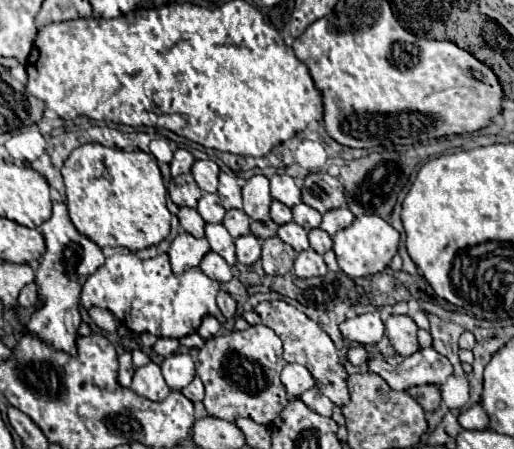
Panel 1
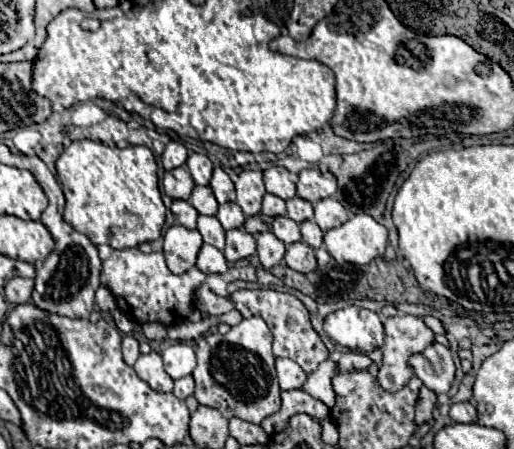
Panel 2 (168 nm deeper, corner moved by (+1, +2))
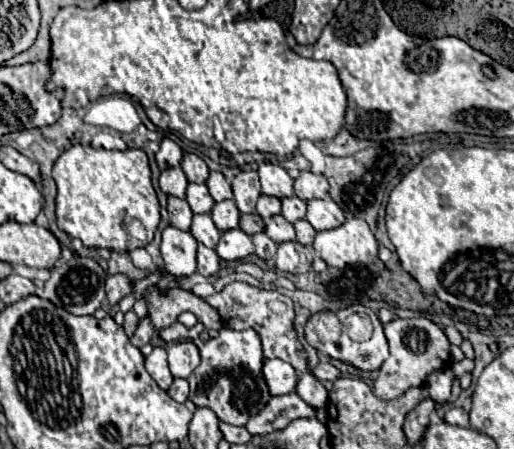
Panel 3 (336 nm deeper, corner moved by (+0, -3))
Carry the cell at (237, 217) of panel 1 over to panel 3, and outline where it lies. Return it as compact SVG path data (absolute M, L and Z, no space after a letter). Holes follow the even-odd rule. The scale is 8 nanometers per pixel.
M222 200L222 202L216 202L212 206L212 212L210 212L214 224L218 230L230 230L230 228L238 228L238 220L240 220L240 212L236 208L236 202L234 200Z

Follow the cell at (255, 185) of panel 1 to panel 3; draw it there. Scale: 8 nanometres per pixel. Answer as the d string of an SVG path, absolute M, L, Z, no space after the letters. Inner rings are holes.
M240 172L232 180L234 202L242 214L250 214L256 208L256 202L262 194L258 172Z

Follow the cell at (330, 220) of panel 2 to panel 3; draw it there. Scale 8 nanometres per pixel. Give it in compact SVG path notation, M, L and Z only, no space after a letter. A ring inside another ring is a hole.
M332 198L310 200L306 220L316 230L330 230L330 228L338 228L344 222L344 212Z

